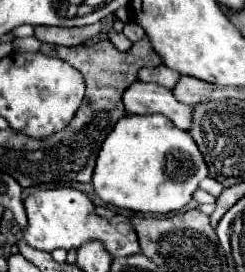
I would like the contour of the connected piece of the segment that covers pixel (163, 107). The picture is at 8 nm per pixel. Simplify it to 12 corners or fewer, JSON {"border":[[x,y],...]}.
{"border":[[135,80],[123,92],[129,114],[163,114],[189,130],[193,106],[173,92]]}

